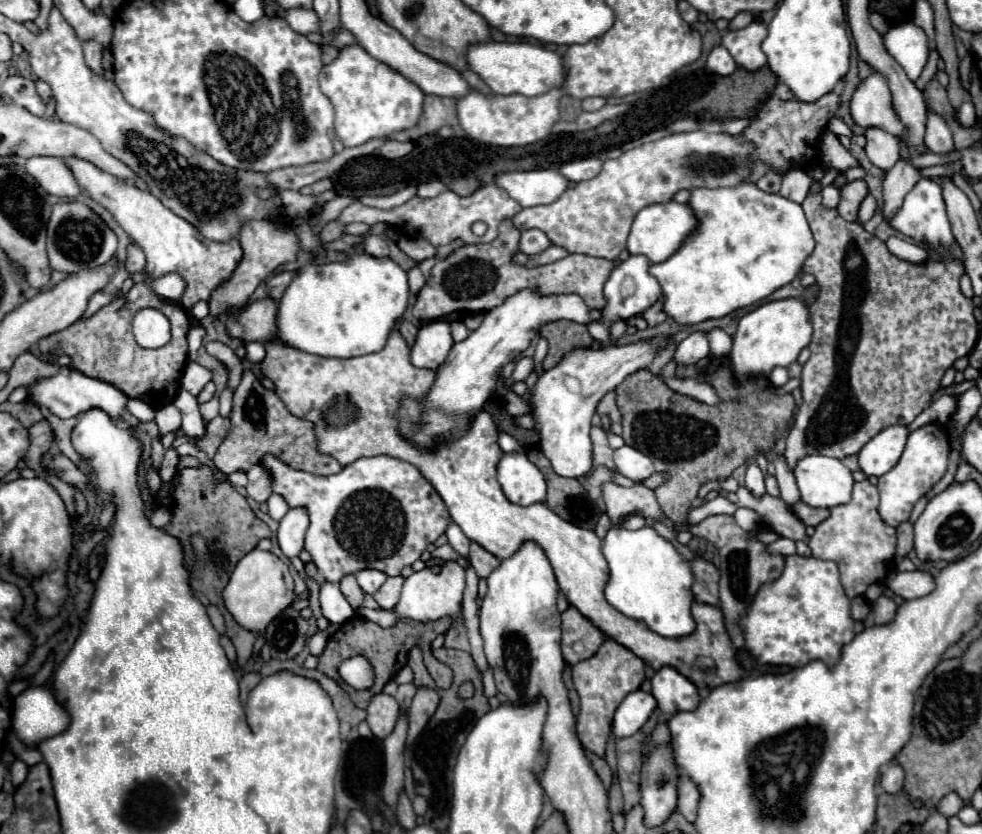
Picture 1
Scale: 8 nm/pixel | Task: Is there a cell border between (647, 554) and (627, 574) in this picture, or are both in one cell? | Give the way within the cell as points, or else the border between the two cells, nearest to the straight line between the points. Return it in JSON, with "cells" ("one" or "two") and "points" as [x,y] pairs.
{"cells":"one","points":[[638,570]]}

